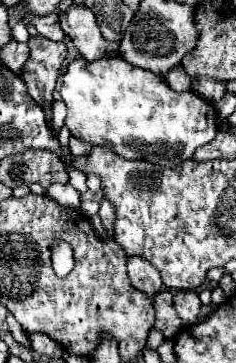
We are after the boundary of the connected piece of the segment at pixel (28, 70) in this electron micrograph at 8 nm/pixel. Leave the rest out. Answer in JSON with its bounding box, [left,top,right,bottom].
[22,36,68,108]

